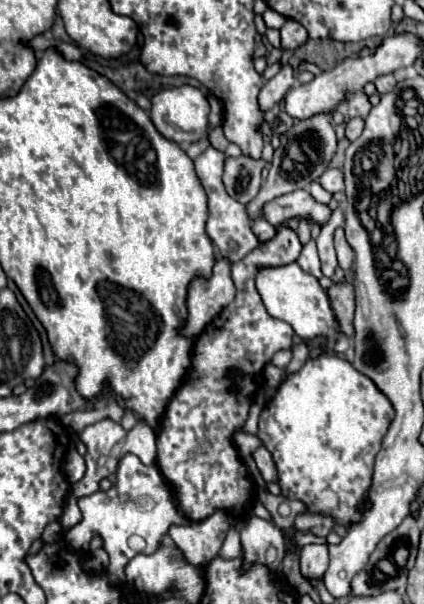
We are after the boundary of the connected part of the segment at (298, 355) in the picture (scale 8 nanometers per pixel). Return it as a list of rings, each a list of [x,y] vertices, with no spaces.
[[[299,342],[299,344],[295,344],[293,348],[291,348],[291,352],[293,352],[293,360],[289,362],[289,372],[297,372],[299,370],[299,366],[303,366],[305,364],[305,360],[309,358],[309,348],[307,348],[307,344],[305,342]]]

